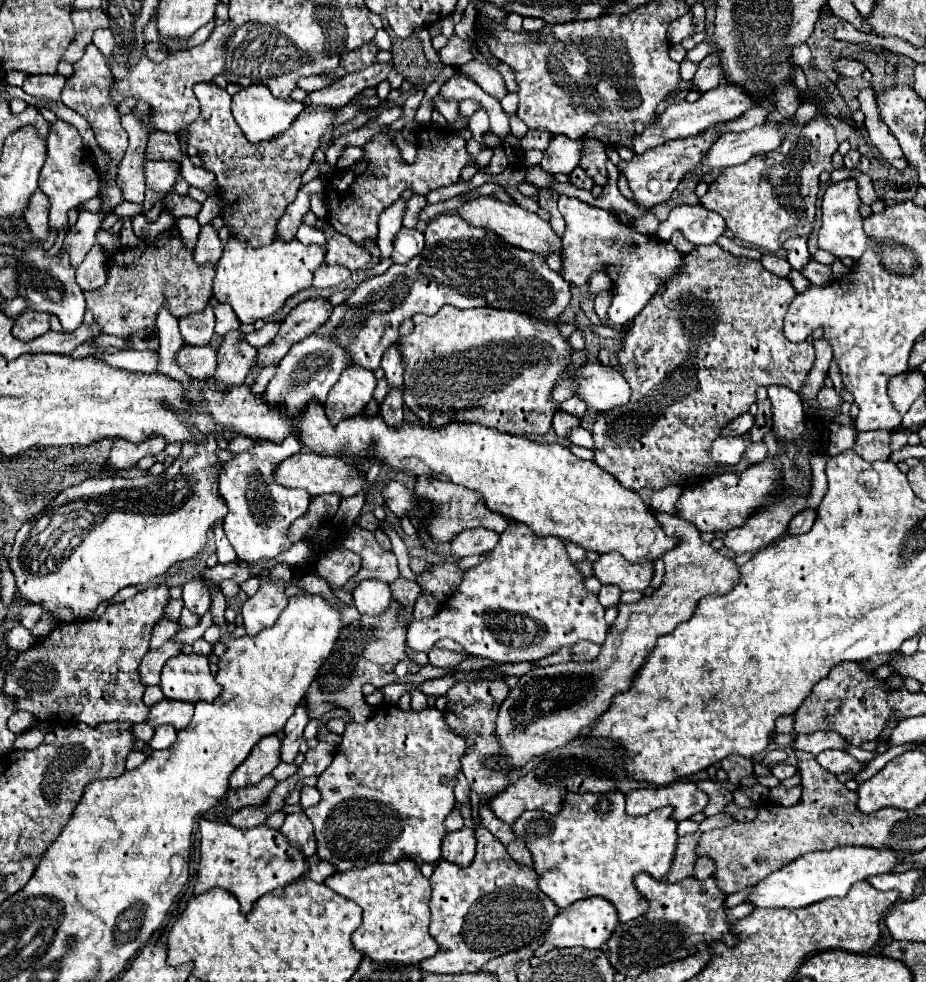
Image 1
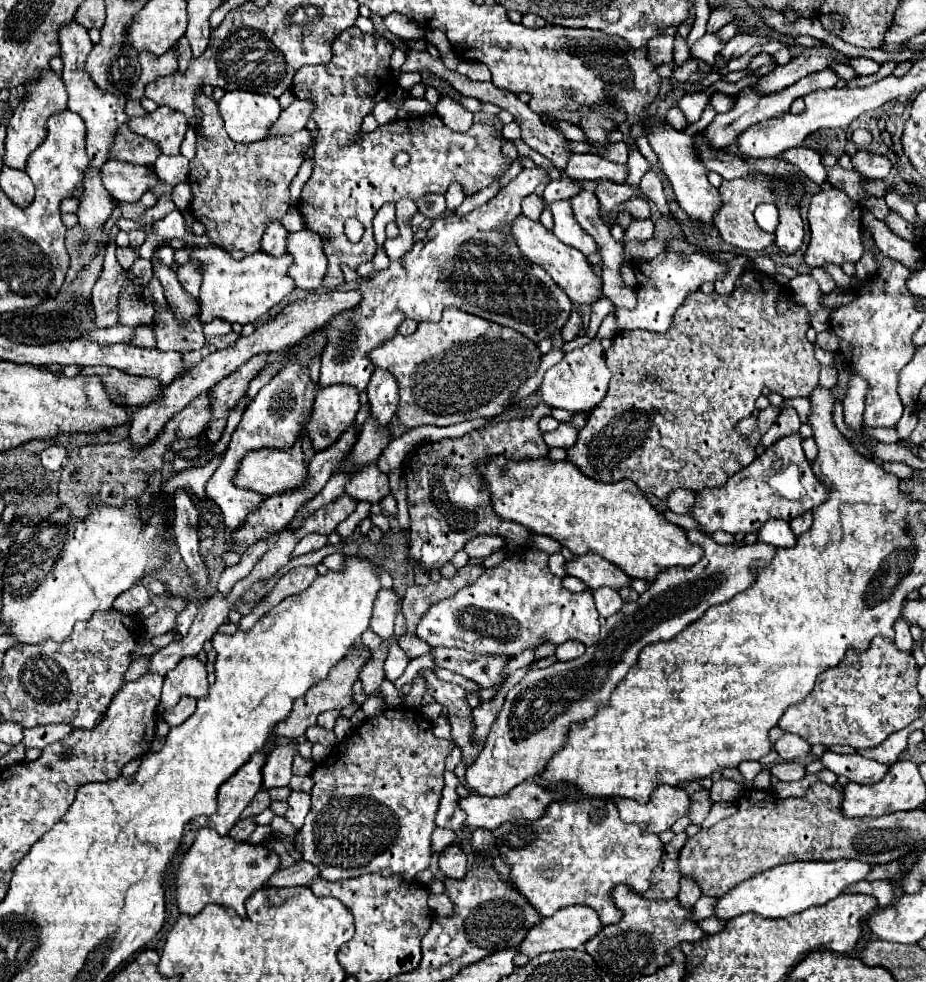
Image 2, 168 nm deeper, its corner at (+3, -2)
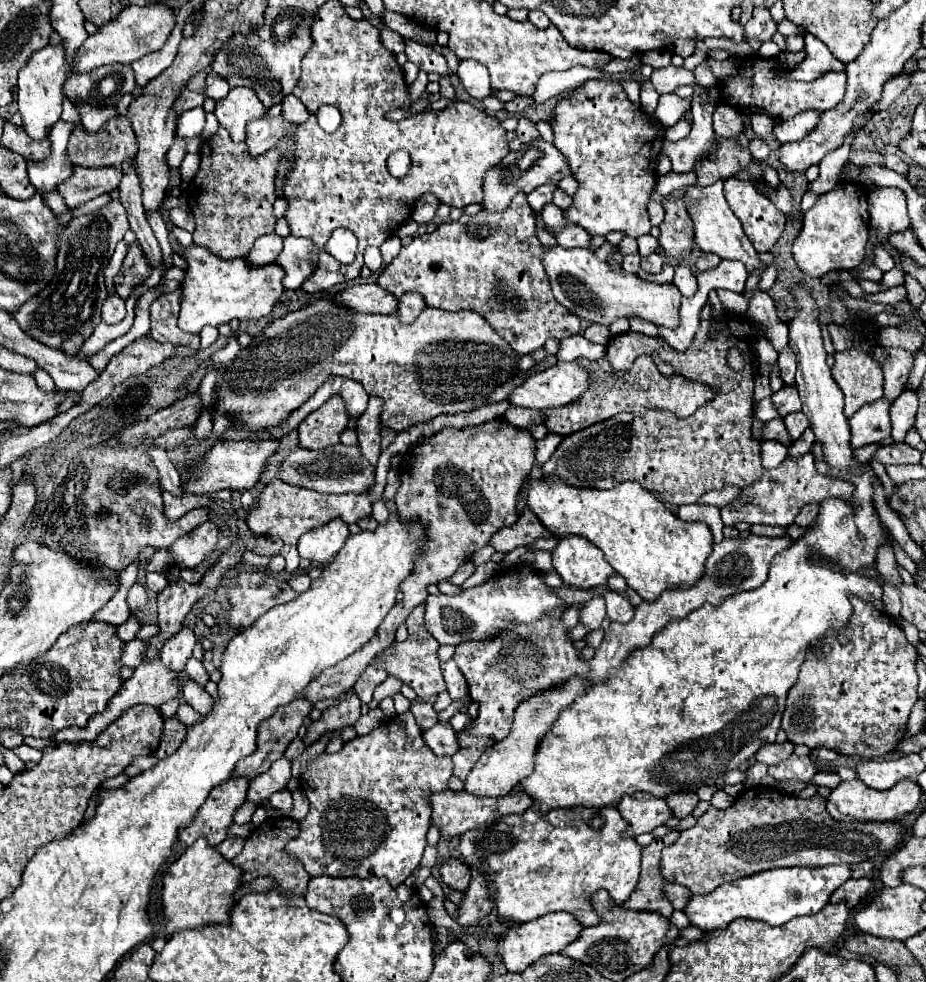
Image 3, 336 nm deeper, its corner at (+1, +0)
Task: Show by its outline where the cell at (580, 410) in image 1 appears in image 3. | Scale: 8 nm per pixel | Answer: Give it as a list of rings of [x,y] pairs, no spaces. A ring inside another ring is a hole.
[[[510,406],[504,414],[504,418],[518,426],[518,428],[530,428],[534,424],[542,422],[542,416],[538,414],[538,410],[530,410],[530,408],[518,408],[518,406]]]

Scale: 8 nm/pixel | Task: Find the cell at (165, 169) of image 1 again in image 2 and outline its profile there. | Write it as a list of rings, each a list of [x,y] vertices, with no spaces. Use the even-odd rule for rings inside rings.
[[[108,160],[102,166],[102,182],[118,202],[138,202],[144,192],[158,184],[158,176],[146,166]]]

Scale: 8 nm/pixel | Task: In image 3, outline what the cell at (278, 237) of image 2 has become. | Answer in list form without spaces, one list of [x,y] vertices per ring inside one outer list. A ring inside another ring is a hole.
[[[266,234],[254,242],[254,248],[248,252],[244,260],[248,266],[272,264],[280,252],[282,252],[282,238],[276,234]]]

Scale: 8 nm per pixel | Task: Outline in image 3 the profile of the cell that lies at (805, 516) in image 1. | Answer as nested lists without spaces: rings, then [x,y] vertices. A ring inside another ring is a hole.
[[[806,504],[806,508],[802,508],[802,512],[796,516],[796,524],[802,528],[812,526],[816,522],[818,510],[820,510],[820,504]]]

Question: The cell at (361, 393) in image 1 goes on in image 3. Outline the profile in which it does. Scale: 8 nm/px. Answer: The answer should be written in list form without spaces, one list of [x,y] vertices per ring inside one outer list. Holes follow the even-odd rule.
[[[332,396],[324,406],[308,414],[298,426],[298,440],[302,448],[320,450],[340,442],[340,434],[348,424],[346,408],[340,396]]]

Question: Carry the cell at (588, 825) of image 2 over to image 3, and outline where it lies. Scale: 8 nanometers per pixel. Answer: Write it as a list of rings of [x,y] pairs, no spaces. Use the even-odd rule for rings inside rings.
[[[584,806],[560,808],[546,812],[546,816],[538,816],[538,812],[530,808],[524,814],[500,816],[492,824],[484,824],[470,832],[464,832],[460,836],[458,848],[462,860],[470,868],[478,868],[482,874],[486,874],[486,886],[500,918],[522,924],[540,918],[548,912],[570,912],[582,926],[592,926],[598,924],[598,916],[594,908],[590,908],[590,896],[596,890],[608,890],[612,902],[620,906],[628,900],[630,892],[634,890],[634,884],[638,884],[642,848],[636,844],[634,838],[624,836],[626,828],[626,820],[612,806],[598,810]]]

